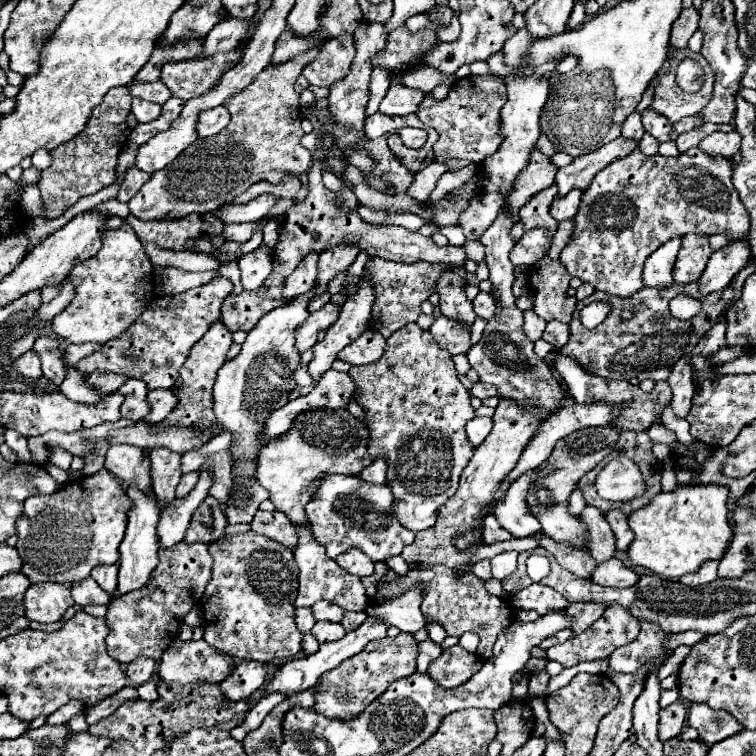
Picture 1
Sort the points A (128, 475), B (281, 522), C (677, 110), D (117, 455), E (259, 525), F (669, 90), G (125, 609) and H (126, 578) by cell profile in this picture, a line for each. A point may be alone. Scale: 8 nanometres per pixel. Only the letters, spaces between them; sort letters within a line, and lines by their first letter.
A D
B E
C F
G
H

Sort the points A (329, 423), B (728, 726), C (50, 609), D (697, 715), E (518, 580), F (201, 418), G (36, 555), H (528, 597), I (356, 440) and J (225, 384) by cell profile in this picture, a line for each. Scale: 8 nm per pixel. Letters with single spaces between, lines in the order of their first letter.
A I
B D
C
E
F
G
H
J

